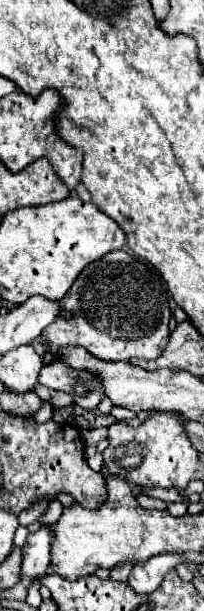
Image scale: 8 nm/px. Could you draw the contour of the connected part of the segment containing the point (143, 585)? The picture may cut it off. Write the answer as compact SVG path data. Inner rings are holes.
M156 555L154 559L150 559L150 563L138 563L138 567L132 569L128 585L136 593L152 593L160 587L164 575L184 561L186 561L184 555Z

